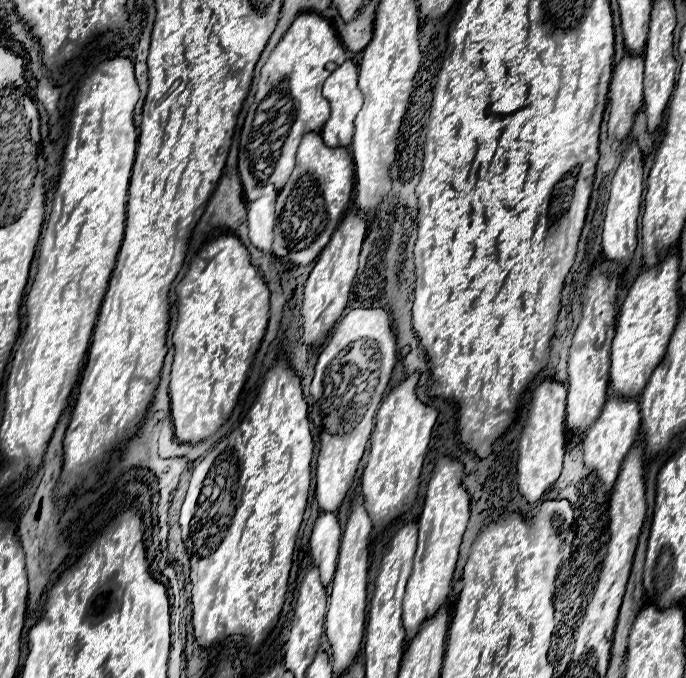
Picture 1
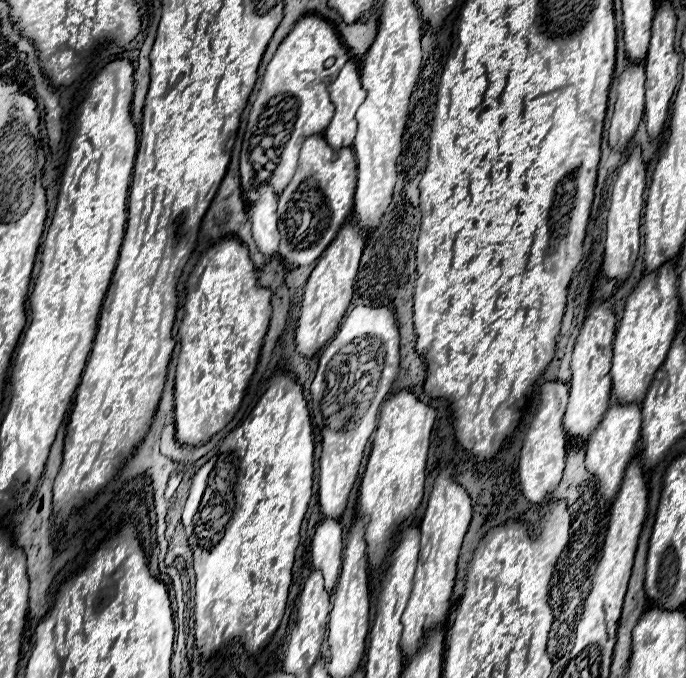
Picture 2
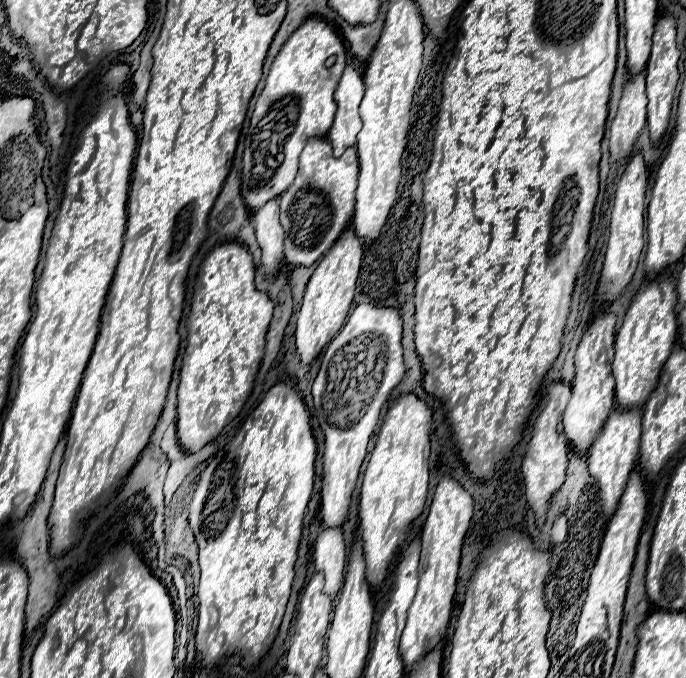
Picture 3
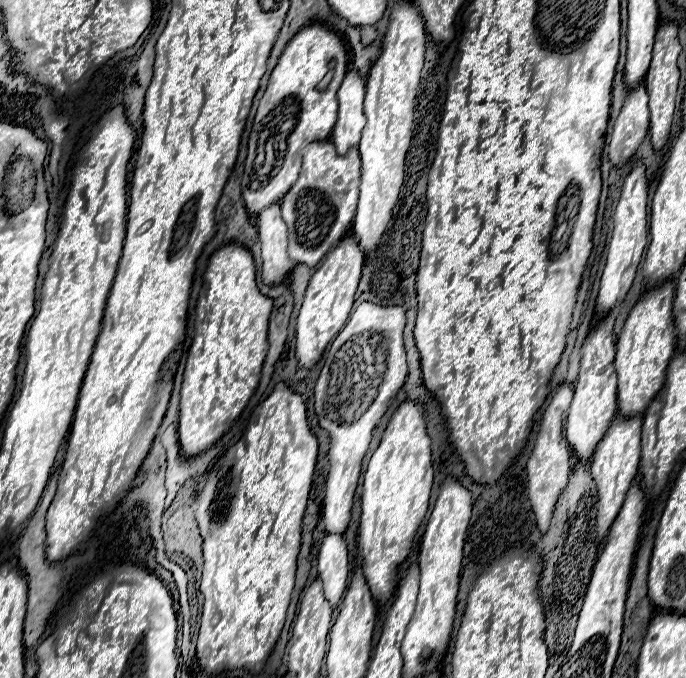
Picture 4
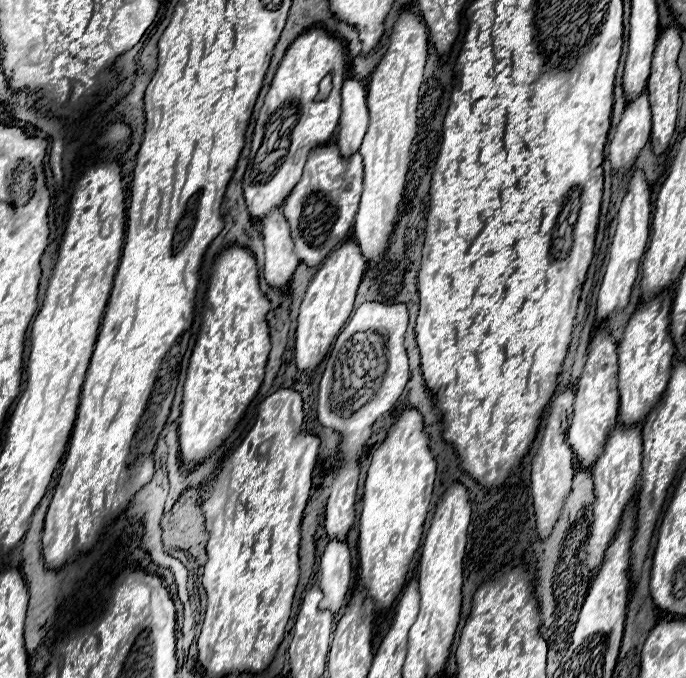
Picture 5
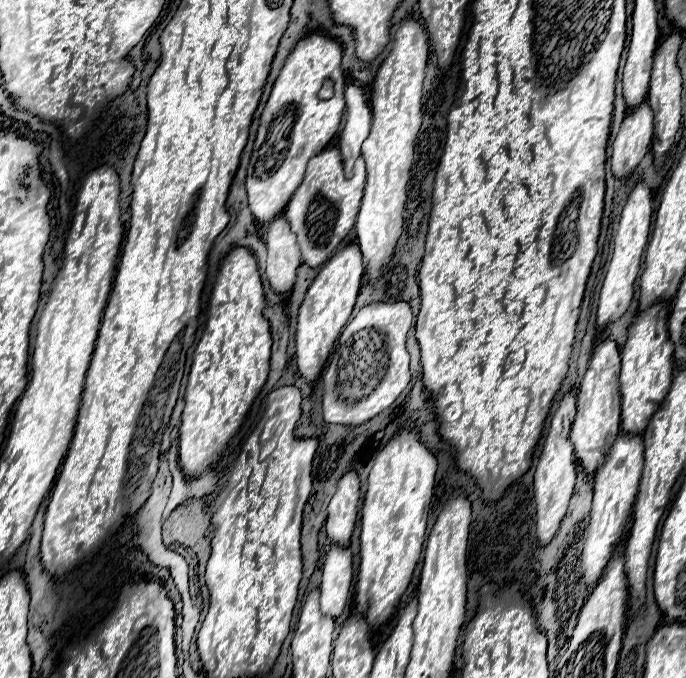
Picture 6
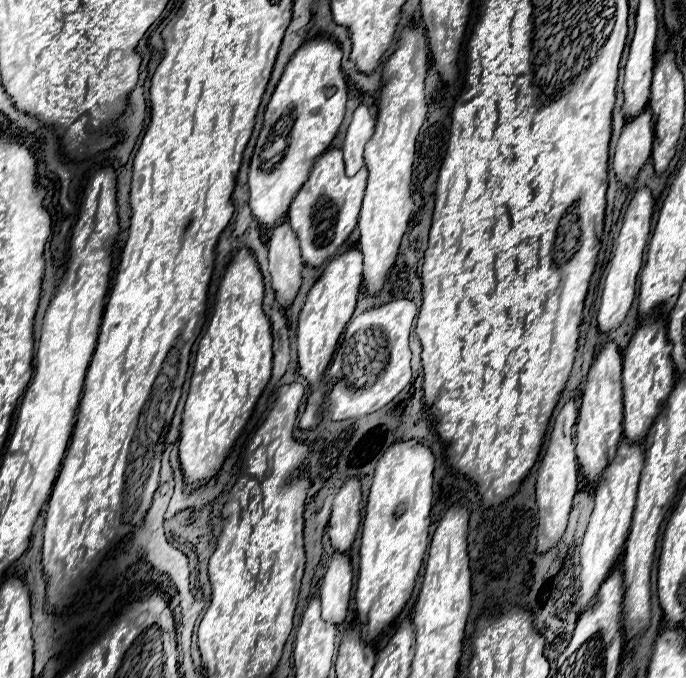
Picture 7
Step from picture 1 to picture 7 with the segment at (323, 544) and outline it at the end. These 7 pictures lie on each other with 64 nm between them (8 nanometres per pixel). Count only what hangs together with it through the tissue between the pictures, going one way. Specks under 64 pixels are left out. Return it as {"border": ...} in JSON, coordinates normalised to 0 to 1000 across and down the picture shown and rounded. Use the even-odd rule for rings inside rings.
{"border":[[[487,817],[475,838],[472,858],[466,864],[472,914],[487,917],[487,920],[501,917],[501,912],[507,906],[510,870],[513,870],[510,823],[507,823],[507,817]]]}

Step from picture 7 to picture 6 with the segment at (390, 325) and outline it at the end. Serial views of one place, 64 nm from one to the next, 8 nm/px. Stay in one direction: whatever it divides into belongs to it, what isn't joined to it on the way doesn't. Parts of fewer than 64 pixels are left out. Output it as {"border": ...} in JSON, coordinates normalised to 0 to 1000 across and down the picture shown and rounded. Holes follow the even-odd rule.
{"border":[[[545,445],[525,460],[499,487],[481,537],[469,555],[469,617],[478,625],[528,628],[563,605],[595,569],[598,525],[592,519],[592,493],[601,481],[595,445]]]}

